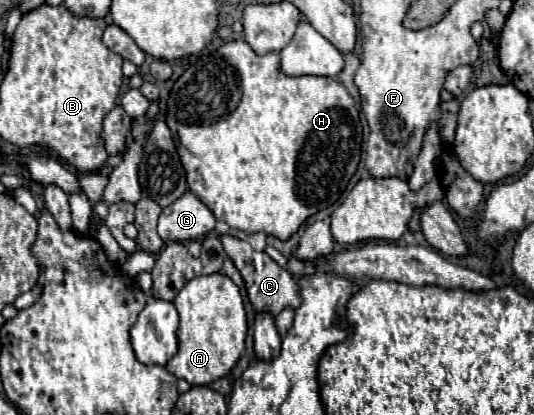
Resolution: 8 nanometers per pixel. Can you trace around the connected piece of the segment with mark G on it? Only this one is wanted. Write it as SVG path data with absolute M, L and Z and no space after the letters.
M190 191L176 199L170 207L162 209L158 219L158 235L168 243L184 243L204 239L214 231L214 213Z

